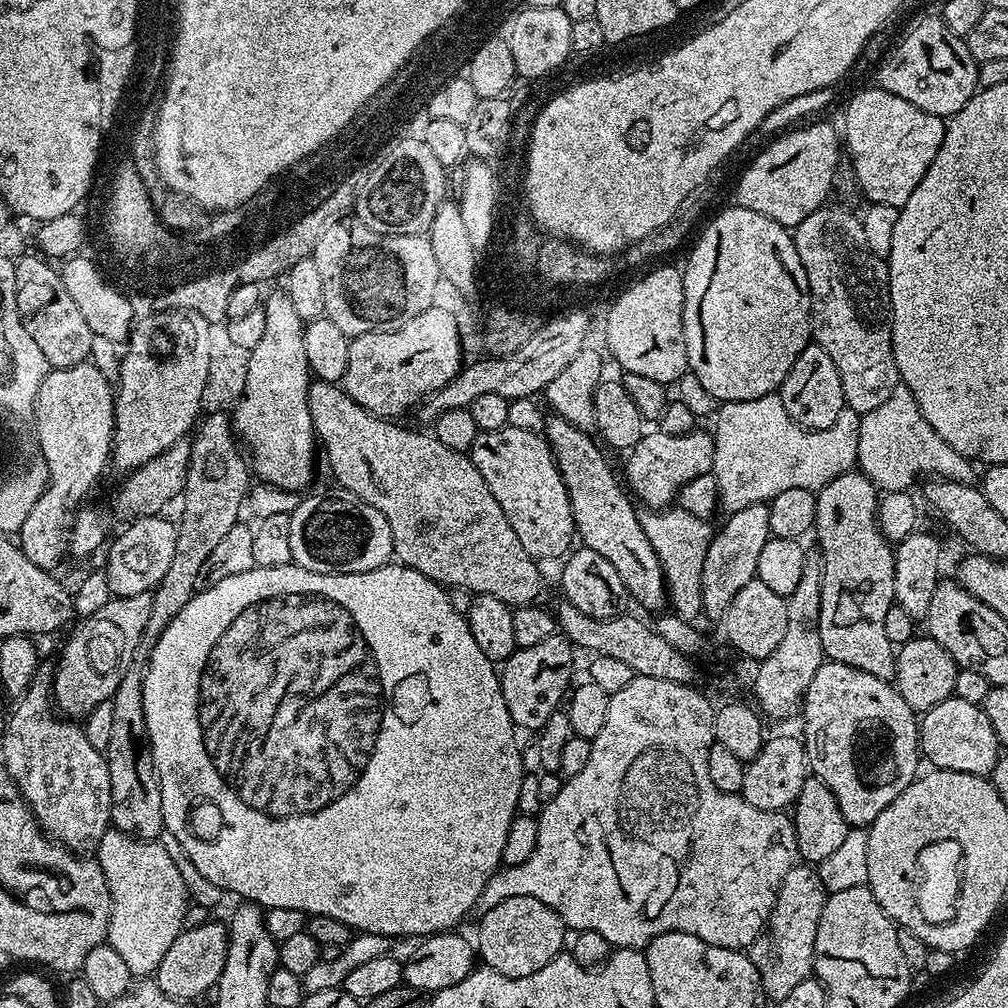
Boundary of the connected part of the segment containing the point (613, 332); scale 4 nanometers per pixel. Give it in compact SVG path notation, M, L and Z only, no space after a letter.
M679 267L656 268L636 280L608 312L604 336L612 356L624 372L654 378L654 382L672 386L689 371L684 337L684 278Z

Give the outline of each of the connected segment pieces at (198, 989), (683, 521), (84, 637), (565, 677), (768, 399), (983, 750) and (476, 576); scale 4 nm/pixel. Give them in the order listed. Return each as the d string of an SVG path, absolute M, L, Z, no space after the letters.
M209 922L202 926L184 928L178 938L174 938L174 946L166 950L166 958L162 958L156 968L154 983L170 998L191 1002L203 992L211 993L215 989L222 974L222 966L226 966L227 957L228 929L223 923Z
M675 506L641 511L640 525L642 530L646 530L646 538L650 538L650 546L654 546L654 554L658 554L660 569L664 571L665 577L692 576L692 604L696 610L703 609L702 564L713 538L713 525Z
M152 592L117 596L97 612L83 617L80 625L77 623L67 633L68 641L60 652L60 661L55 661L52 673L52 699L65 717L86 717L94 706L112 699L122 678L133 667L132 659L136 656L136 647L141 647L144 639L151 605Z
M554 634L550 638L542 638L542 642L535 646L517 648L503 661L498 672L502 698L506 698L506 710L510 710L510 718L517 729L539 730L561 707L573 683L572 652L574 645L563 634Z
M777 393L758 399L721 403L714 416L716 424L712 426L715 452L711 471L719 484L721 507L733 513L753 503L769 503L785 490L798 488L817 492L842 473L851 471L857 465L860 417L861 413L845 406L839 412L834 425L827 427L826 430L814 431L801 427L790 418Z
M956 695L947 696L938 706L929 708L918 720L920 751L923 759L928 760L933 769L942 772L961 772L987 777L994 762L1002 755L994 726L986 718L983 707L974 702L965 702Z
M313 379L308 385L308 405L310 406L312 428L322 445L323 455L324 452L328 455L328 464L332 467L333 478L345 488L343 491L349 497L374 506L374 510L378 510L378 514L382 514L382 518L386 518L386 522L390 522L392 550L399 563L426 574L426 578L435 580L441 586L447 586L449 589L464 589L471 594L493 596L509 606L532 606L539 601L536 599L539 598L540 591L544 588L544 580L540 577L541 565L533 560L530 554L526 554L522 542L518 542L518 534L514 534L510 522L506 522L506 514L502 514L502 506L498 506L494 494L490 494L490 486L486 486L482 474L478 474L471 455L458 450L450 450L450 446L442 446L442 442L438 442L435 434L428 433L427 436L424 432L415 432L412 428L403 428L400 422L393 422L391 419L367 412L362 406L358 406L358 402L354 402L348 397L348 393L339 383Z

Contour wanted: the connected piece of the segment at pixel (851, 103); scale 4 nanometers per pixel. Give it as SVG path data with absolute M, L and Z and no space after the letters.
M873 86L854 93L844 108L842 144L847 155L852 155L852 172L861 194L872 204L899 210L930 170L945 127L941 117L918 110L914 102L906 102L885 88Z

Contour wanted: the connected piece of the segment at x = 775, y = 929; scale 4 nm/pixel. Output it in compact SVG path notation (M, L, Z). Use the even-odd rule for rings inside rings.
M797 866L790 870L790 874L786 874L786 878L782 878L782 886L776 895L776 905L772 907L770 927L766 932L768 949L765 950L764 957L758 960L759 967L762 969L760 973L761 986L769 1001L775 1002L786 998L786 994L790 994L790 990L794 990L794 986L798 986L798 982L809 979L813 975L814 938L818 934L818 918L822 918L822 906L825 899L826 891L822 884L822 878L819 877L815 867Z

